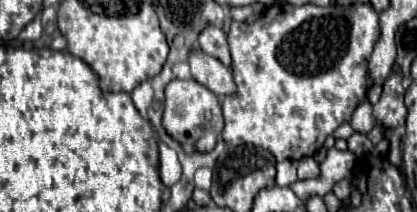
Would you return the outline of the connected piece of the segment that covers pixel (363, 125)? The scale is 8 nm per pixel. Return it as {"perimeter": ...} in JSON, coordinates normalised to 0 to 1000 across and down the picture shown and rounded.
{"perimeter":[[[873,467],[873,476],[854,505],[839,590],[844,590],[849,618],[859,618],[859,627],[882,627],[882,618],[892,618],[897,571],[902,571],[902,561],[897,561],[897,533],[892,533],[892,486],[887,486],[882,467]]]}

